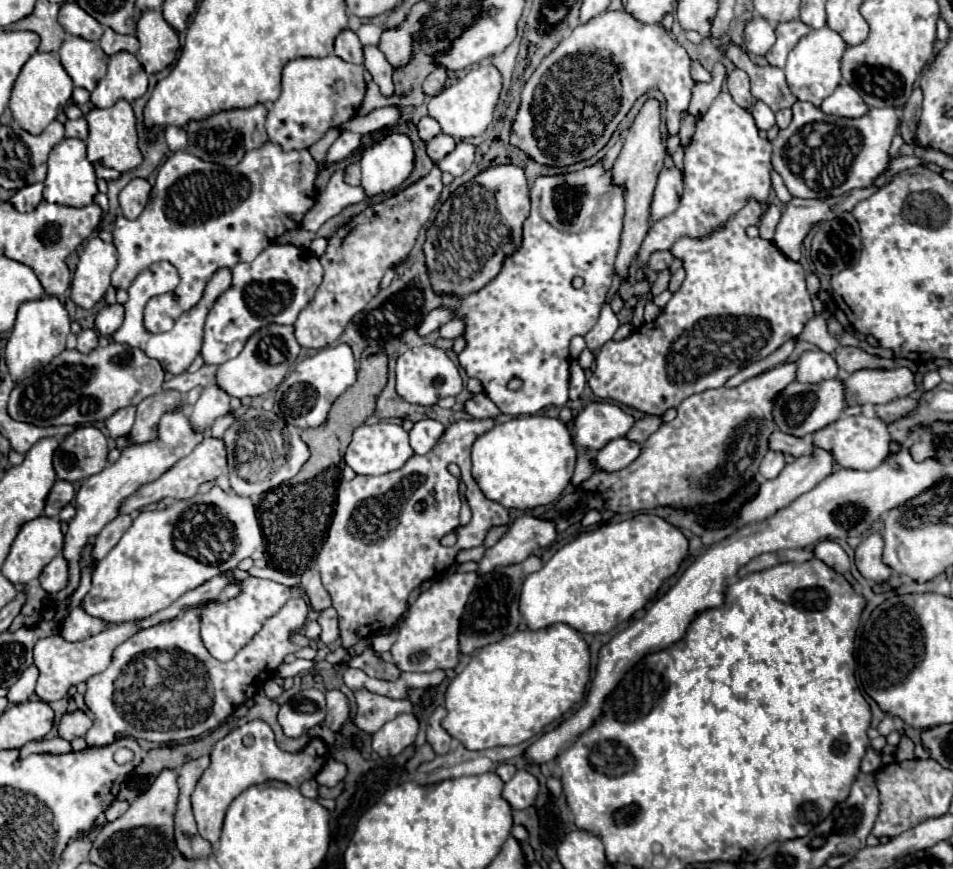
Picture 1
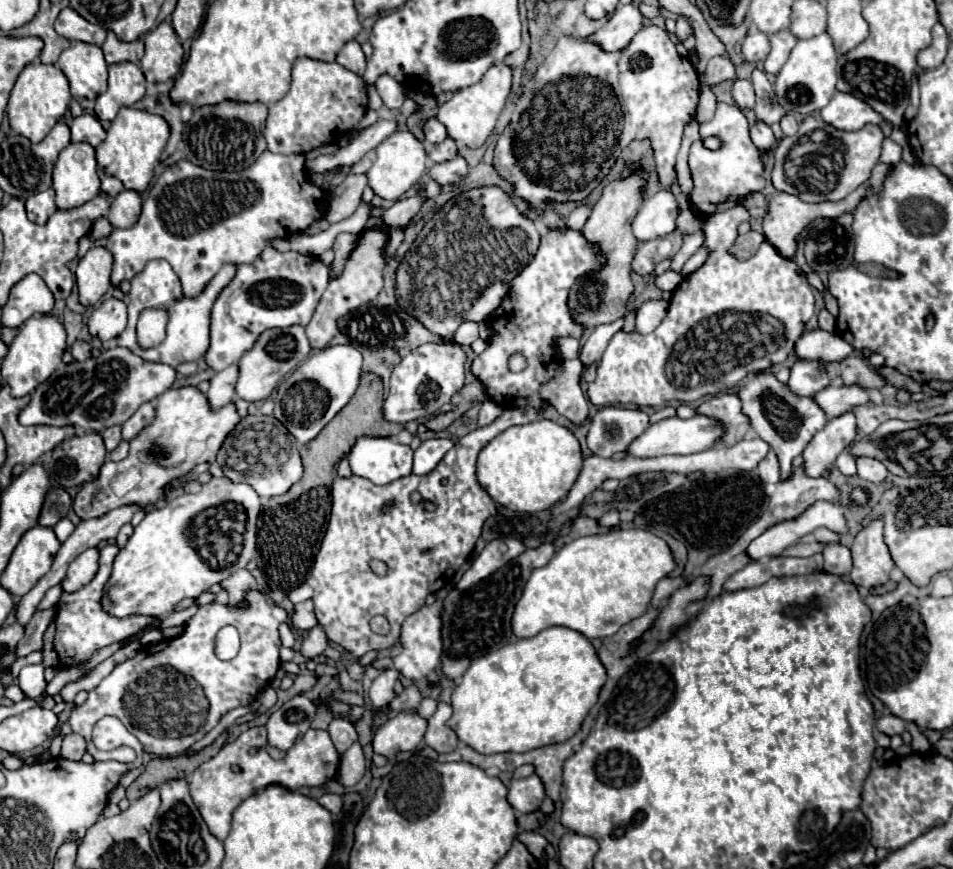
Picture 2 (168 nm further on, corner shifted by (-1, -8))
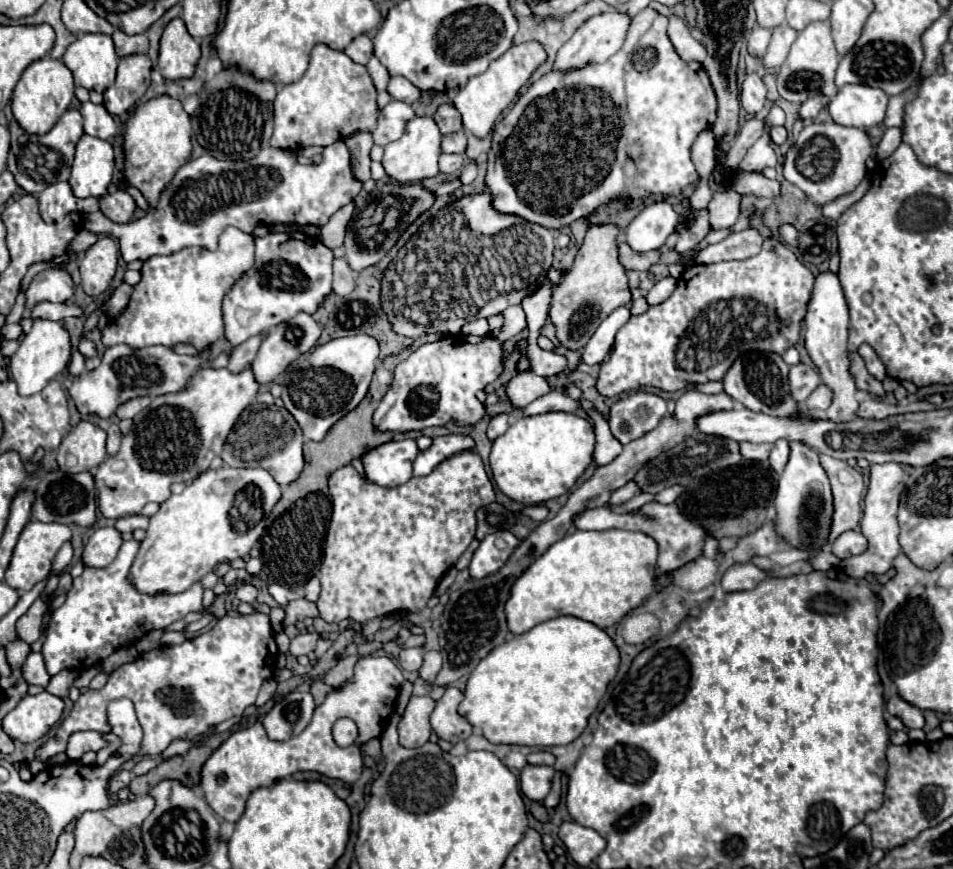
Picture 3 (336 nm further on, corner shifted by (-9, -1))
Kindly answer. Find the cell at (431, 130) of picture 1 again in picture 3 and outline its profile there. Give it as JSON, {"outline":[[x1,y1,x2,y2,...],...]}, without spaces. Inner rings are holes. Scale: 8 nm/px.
{"outline":[[441,105,437,109,437,113,433,115,435,123,439,125,439,131,445,135,445,133,455,133,459,129,463,129,463,123,461,123,461,117,459,117,459,111,453,107,453,105]]}

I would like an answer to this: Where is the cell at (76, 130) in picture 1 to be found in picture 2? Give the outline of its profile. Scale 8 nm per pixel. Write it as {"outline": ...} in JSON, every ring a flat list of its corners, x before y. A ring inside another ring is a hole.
{"outline":[[81,114,71,124,71,142,87,142,97,146,105,138,105,130,99,120,91,114]]}

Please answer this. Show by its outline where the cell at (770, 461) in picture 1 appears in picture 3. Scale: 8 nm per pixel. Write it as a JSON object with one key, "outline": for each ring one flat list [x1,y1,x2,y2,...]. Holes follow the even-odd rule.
{"outline":[[779,439,779,441,775,441,775,443,773,443,769,463,771,463,773,471,781,475,781,473,783,473,783,469,785,469,785,465,787,465,787,461,789,461,789,443,787,443,787,441,783,441,783,439]]}

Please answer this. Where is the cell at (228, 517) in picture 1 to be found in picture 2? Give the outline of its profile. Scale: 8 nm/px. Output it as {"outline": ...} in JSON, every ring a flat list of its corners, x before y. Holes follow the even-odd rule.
{"outline":[[213,478,203,484,199,494,181,494,167,502,163,508,151,510,145,514,141,524,135,526,129,542,119,550,113,562,113,570,107,584,107,598,101,600,103,610,115,618,127,616,169,616,175,610,175,604,185,598,197,598,201,592,209,590,213,584,223,582,233,572,247,568,251,558,257,552,257,516,261,510,261,500,257,492,247,484,233,484,227,478],[237,500,237,518,229,514,225,518,223,506]]}

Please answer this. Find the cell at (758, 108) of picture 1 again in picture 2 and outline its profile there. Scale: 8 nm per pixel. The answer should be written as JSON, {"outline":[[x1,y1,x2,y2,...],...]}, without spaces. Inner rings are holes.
{"outline":[[759,120,751,126,751,140,753,140,753,144,755,144,759,150,775,146,775,136,773,136,771,126,767,126,767,124,759,122]]}

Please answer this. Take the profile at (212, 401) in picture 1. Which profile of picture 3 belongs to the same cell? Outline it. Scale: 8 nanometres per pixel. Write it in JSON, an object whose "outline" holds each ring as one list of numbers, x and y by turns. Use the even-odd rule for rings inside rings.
{"outline":[[261,335,259,337,249,337,247,341,243,341,243,345,237,345,233,347,233,353,231,353,231,361,229,361,229,369,233,373,239,373,241,369,245,369,257,355,257,349,261,345]]}

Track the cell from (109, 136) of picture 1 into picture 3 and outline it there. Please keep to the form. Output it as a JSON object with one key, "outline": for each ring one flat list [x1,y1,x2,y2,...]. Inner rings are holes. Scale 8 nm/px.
{"outline":[[169,95,149,99,129,115,123,129,123,137,125,179,129,181,129,185,141,191,149,207,155,207,159,203,161,191,171,183,171,177,175,177,175,171,191,157,193,145,189,113,183,109,181,101]]}

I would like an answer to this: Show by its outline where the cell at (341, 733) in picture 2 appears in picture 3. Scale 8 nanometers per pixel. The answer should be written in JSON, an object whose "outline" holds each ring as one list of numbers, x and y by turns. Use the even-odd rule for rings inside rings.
{"outline":[[339,719,333,725,333,739,339,747,349,747,357,739,357,725,351,719]]}

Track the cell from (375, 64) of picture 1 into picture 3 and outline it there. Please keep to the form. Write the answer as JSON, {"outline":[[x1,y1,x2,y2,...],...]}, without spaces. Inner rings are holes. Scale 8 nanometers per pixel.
{"outline":[[391,77,387,91,391,93,393,99,409,103,409,105,415,103,419,99,419,95,421,95,421,91,411,81,407,81,405,77]]}

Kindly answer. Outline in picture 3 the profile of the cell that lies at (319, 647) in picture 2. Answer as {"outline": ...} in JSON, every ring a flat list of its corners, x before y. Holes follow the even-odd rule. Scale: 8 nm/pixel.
{"outline":[[299,633,295,639,291,639,291,645,289,645,289,653,299,657,299,655,309,655,313,649,315,649,315,643,317,643,319,635,317,633]]}

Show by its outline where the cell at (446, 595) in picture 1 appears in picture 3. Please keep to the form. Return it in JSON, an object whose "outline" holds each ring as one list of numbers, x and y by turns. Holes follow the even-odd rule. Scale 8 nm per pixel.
{"outline":[[413,647,413,649,401,649,401,655,399,655,399,663,405,671,413,673,413,671,419,671,421,669,421,659,423,659,423,653,425,649,423,647]]}

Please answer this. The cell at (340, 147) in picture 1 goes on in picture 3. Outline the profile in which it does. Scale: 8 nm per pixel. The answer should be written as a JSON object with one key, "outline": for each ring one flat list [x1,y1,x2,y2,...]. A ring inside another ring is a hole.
{"outline":[[391,99,381,115,379,115,379,123,377,123,377,129,373,131,373,141,375,145,381,145,385,147,387,143,391,141,397,141,403,131,405,131,405,125,407,121,411,121,415,117,415,111,411,105,403,103,403,101,395,101]]}

